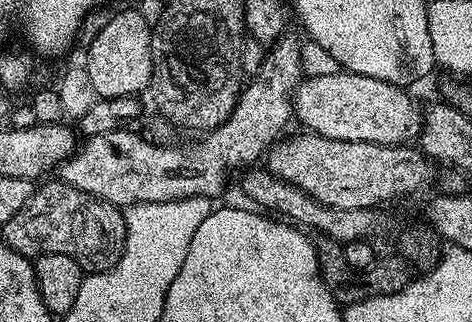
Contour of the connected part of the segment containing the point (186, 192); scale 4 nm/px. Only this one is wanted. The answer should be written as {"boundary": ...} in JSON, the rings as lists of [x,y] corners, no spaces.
{"boundary":[[[290,36],[278,39],[267,51],[264,64],[260,64],[260,72],[249,79],[242,95],[238,97],[232,116],[215,130],[209,131],[203,137],[206,138],[203,142],[198,142],[195,146],[161,146],[158,142],[149,142],[148,139],[133,134],[135,131],[130,128],[104,132],[100,136],[86,138],[74,151],[74,155],[57,167],[57,177],[72,188],[80,188],[80,192],[88,192],[119,208],[129,208],[138,202],[171,202],[185,198],[217,199],[217,194],[219,193],[219,197],[227,189],[226,181],[233,170],[253,167],[257,163],[254,161],[269,151],[272,144],[266,140],[266,130],[276,130],[282,134],[288,120],[291,121],[293,92],[304,76],[300,52],[299,41],[290,39]]]}

